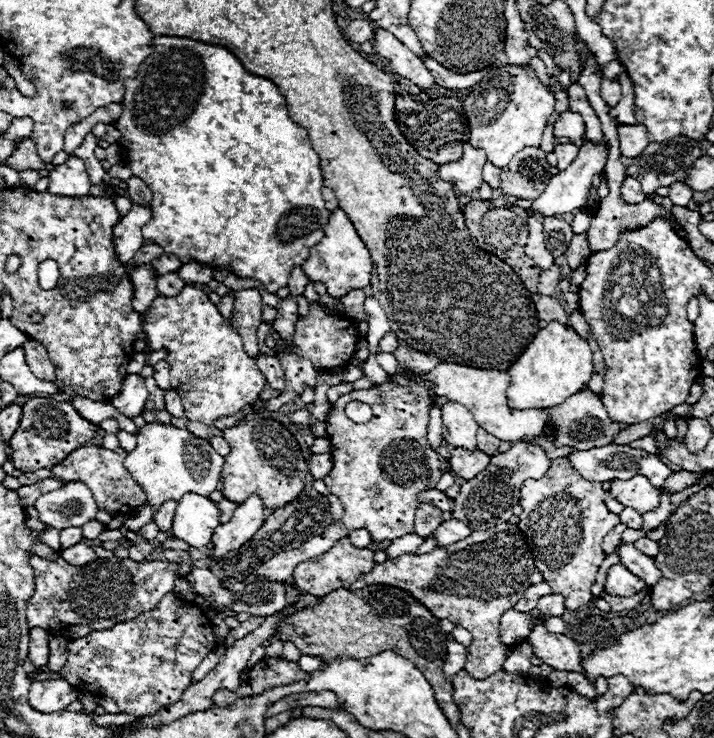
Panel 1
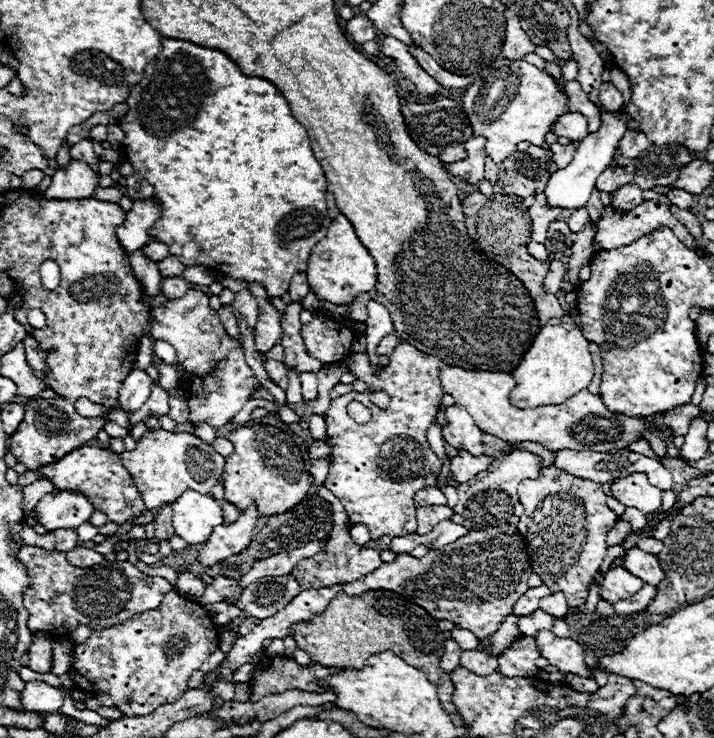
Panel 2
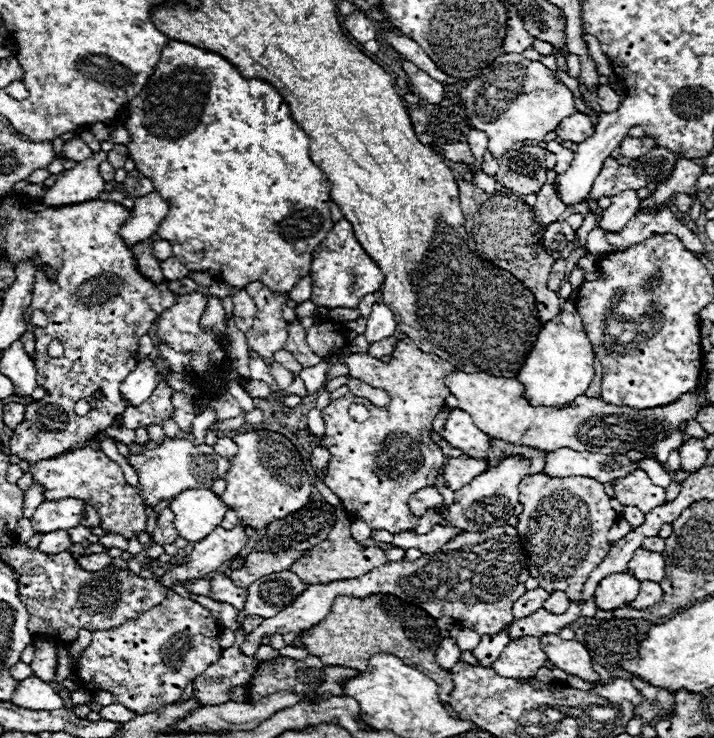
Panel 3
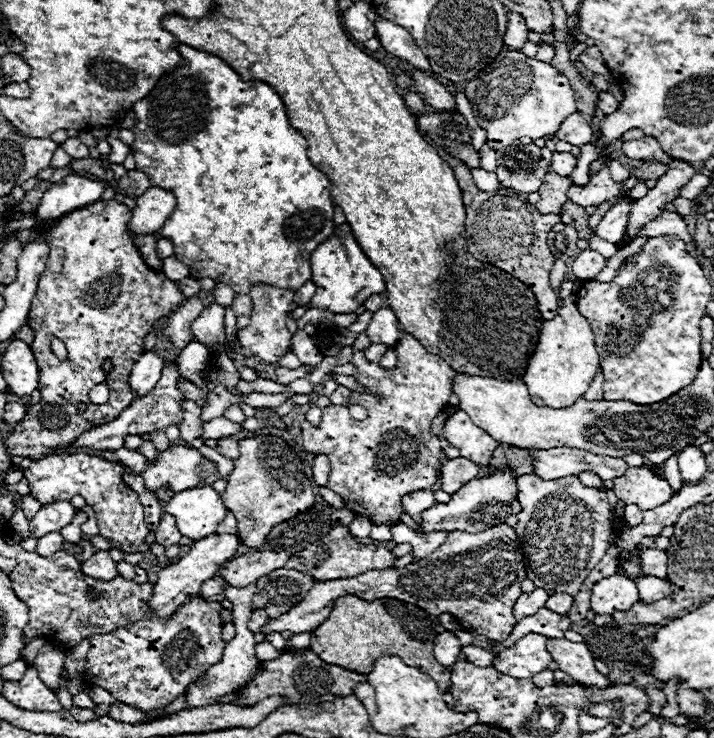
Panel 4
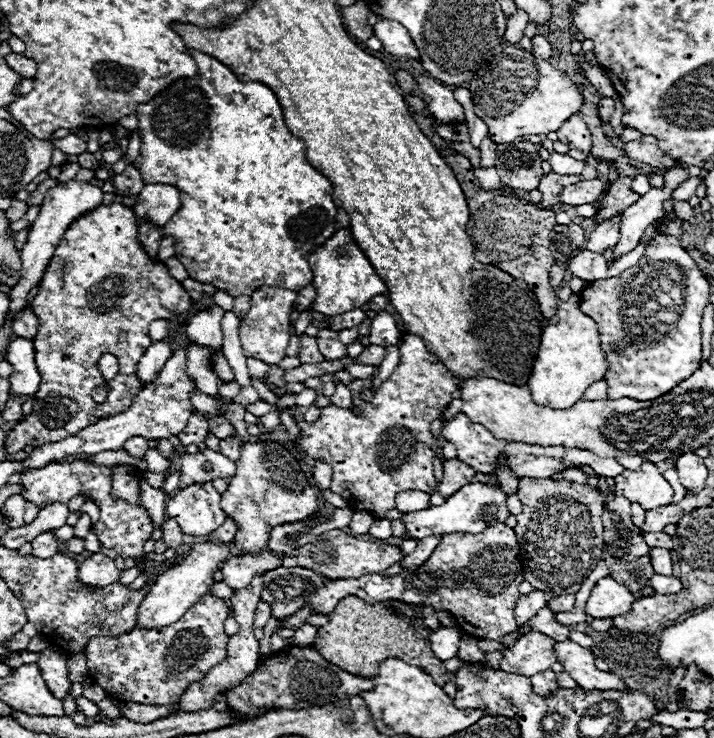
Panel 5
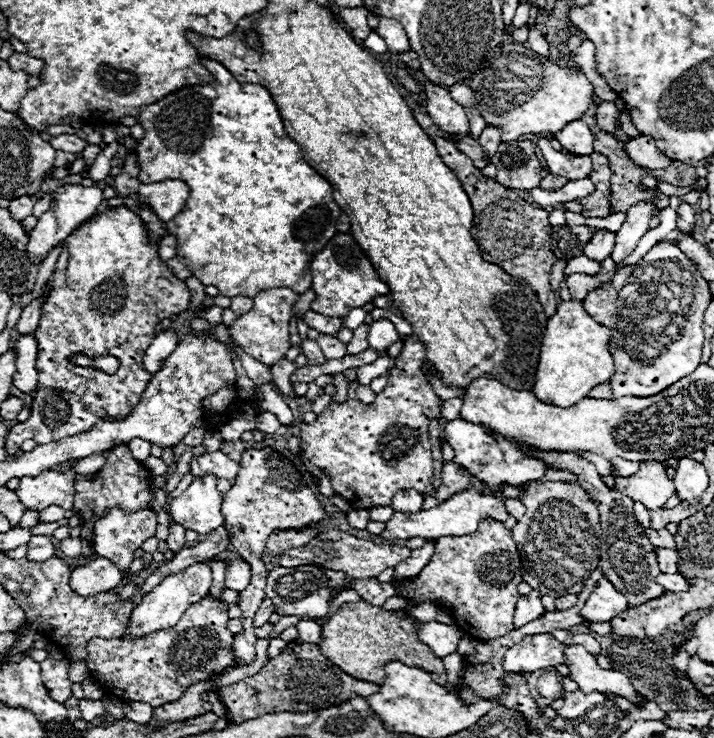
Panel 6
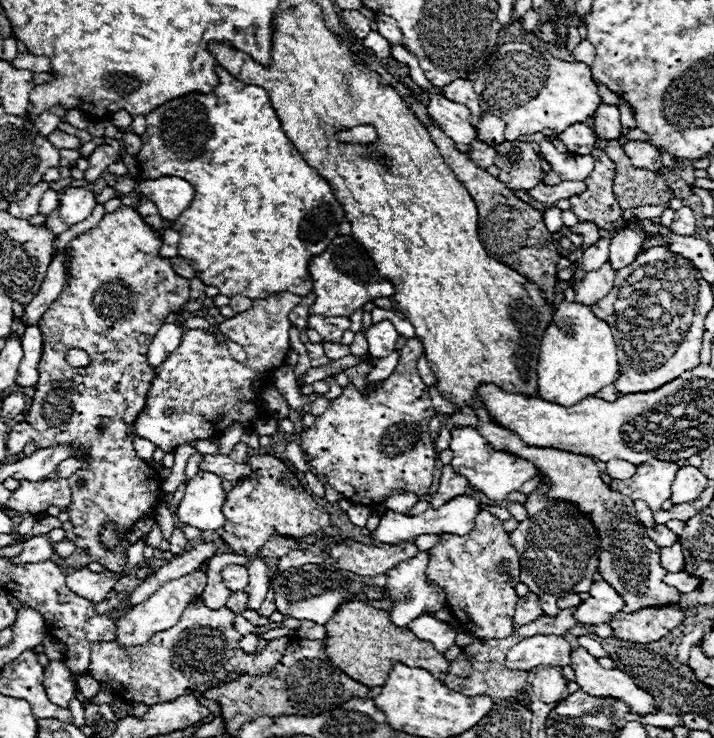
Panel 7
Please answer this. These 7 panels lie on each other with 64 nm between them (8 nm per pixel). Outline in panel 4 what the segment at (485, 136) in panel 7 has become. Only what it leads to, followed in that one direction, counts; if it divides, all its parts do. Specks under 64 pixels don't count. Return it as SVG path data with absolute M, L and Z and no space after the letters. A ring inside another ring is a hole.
M484 144L484 148L480 150L480 168L488 172L496 170L496 152L488 144Z

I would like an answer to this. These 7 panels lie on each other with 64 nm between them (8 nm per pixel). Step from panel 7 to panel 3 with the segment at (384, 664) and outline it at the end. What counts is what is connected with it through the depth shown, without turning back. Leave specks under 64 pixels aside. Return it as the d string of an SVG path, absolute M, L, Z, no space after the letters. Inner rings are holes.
M374 594L372 598L338 596L328 618L324 618L324 622L314 626L312 630L300 634L300 638L306 650L312 656L318 656L326 666L344 666L366 672L368 660L374 654L394 654L402 658L404 664L428 674L428 678L438 684L438 694L444 704L454 690L450 672L440 668L436 662L436 646L442 638L436 620L418 606L404 602L392 594Z

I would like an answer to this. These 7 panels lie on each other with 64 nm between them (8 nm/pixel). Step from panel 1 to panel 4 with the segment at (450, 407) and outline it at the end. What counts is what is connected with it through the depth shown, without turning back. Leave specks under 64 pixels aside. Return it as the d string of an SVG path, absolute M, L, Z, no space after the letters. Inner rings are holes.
M462 410L446 420L442 436L460 450L460 456L476 462L476 466L488 466L492 452L498 446L498 442L488 432L472 424L470 416Z

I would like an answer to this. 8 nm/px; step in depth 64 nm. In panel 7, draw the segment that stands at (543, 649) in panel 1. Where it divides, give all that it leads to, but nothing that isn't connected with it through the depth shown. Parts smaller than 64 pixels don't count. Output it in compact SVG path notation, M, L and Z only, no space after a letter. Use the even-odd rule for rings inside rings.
M576 648L570 658L570 666L576 672L576 682L578 686L598 698L616 698L628 704L632 714L654 714L658 712L658 706L654 698L638 688L634 680L618 670L618 668L602 668L598 660L588 654L584 648Z

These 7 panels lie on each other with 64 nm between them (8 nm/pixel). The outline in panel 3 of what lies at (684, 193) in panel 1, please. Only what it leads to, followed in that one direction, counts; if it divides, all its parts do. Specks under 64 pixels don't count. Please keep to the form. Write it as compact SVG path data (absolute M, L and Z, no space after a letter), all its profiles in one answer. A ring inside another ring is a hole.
M676 194L676 196L672 196L672 204L674 204L680 212L690 212L692 202L694 202L694 198L688 196L688 194Z

